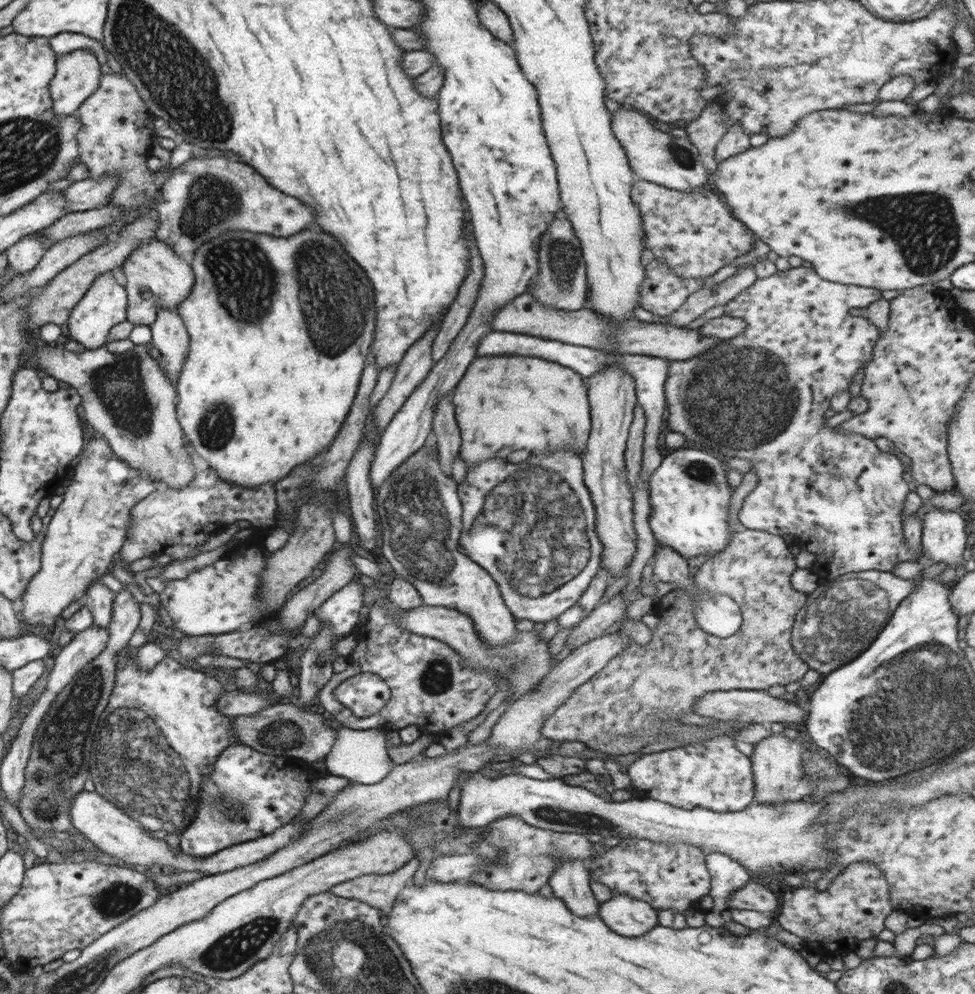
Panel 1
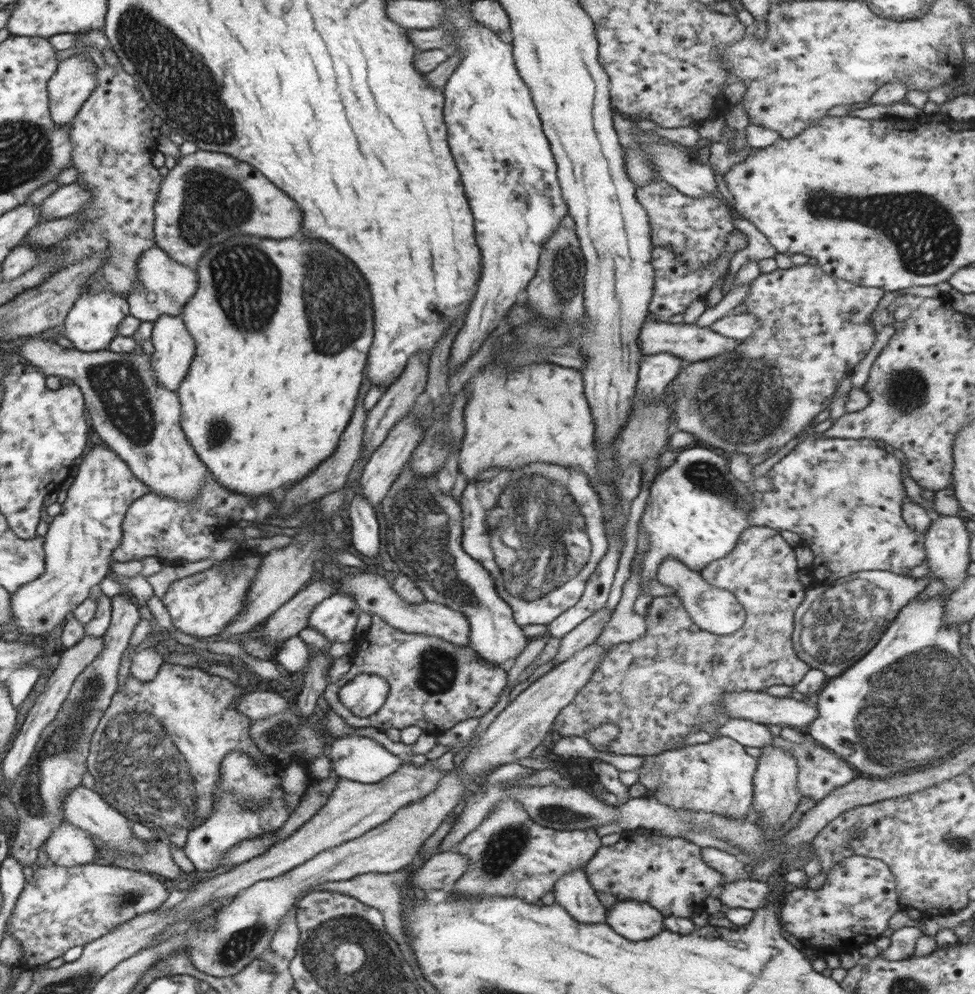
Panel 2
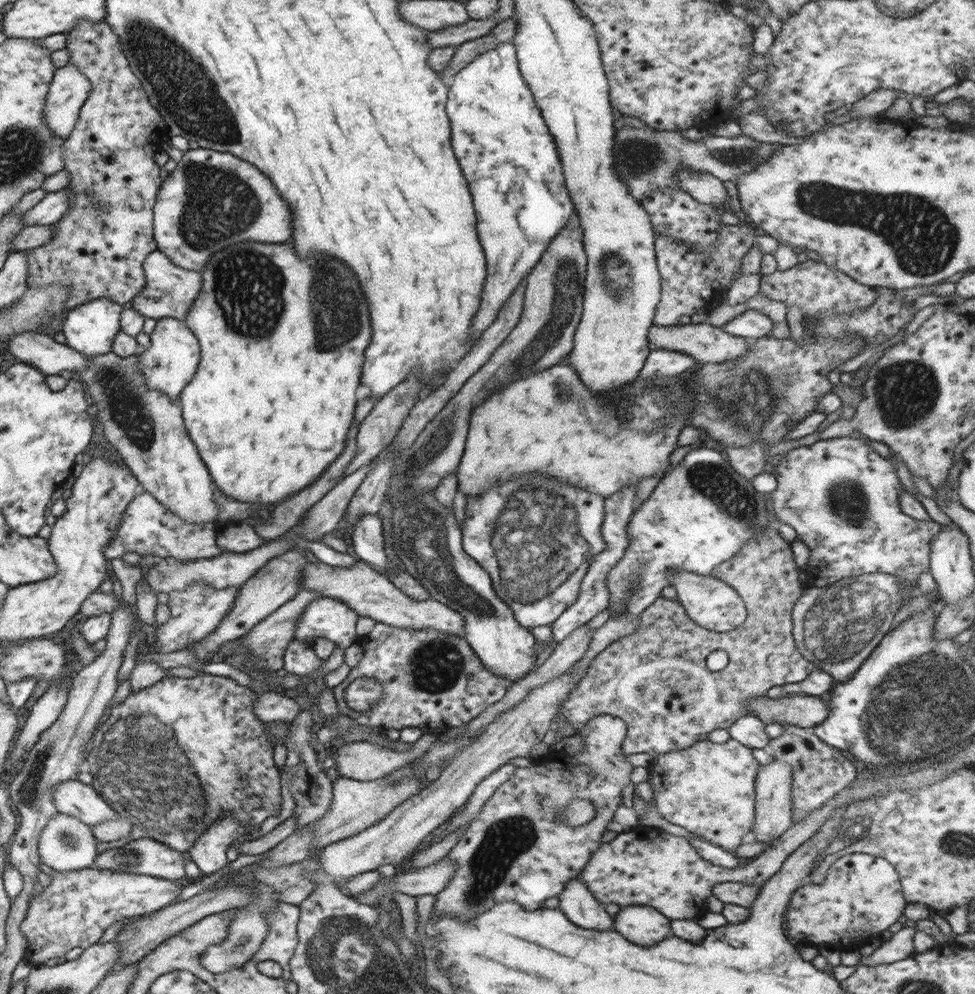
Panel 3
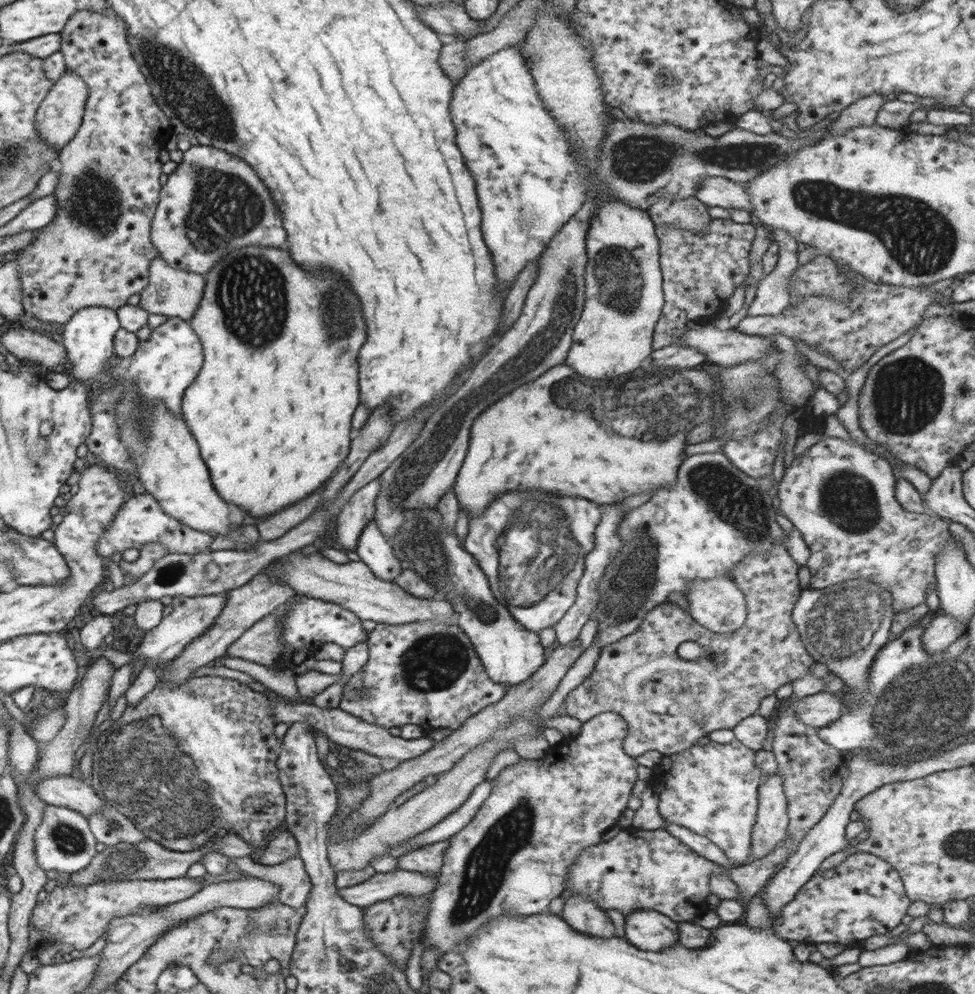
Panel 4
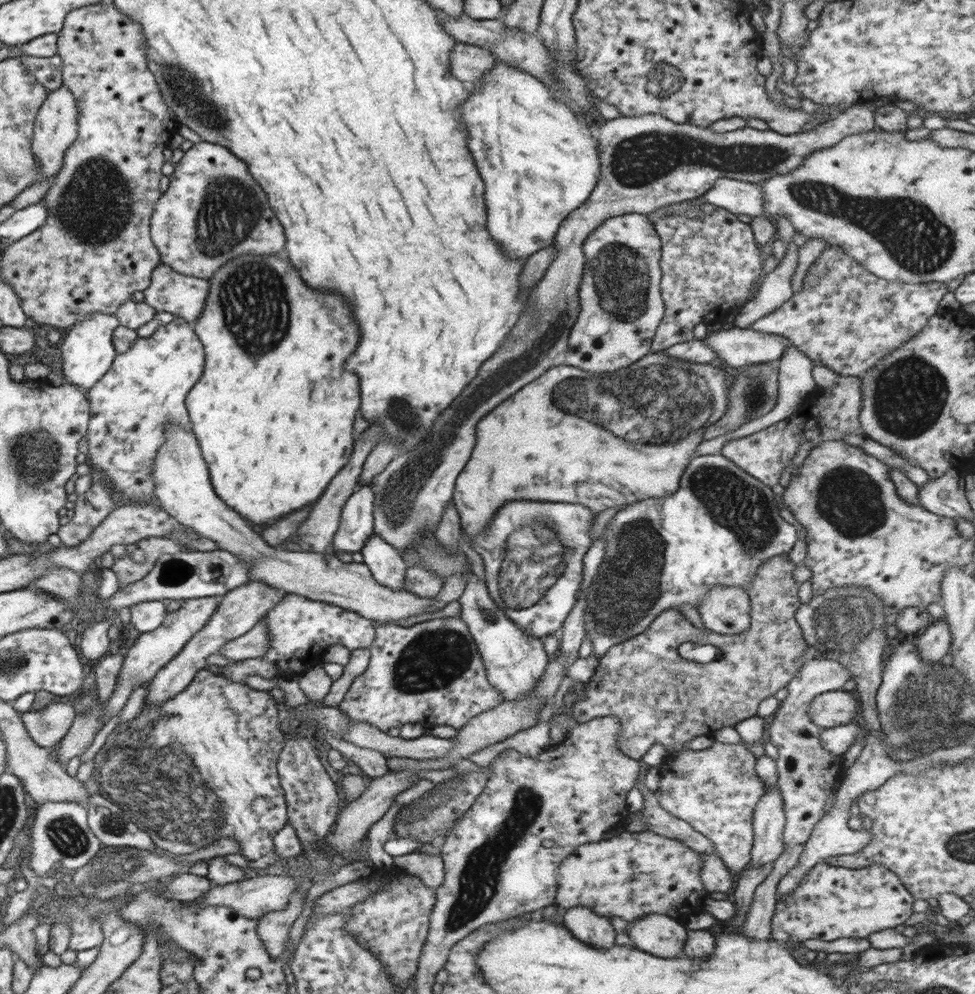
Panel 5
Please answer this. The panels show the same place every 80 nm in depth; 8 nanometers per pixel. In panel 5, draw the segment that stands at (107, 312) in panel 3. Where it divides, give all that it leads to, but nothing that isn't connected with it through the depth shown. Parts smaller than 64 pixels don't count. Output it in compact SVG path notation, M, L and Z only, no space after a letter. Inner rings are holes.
M95 312L87 319L78 321L64 330L65 335L60 346L62 354L58 366L60 367L59 374L66 383L76 385L80 390L86 391L108 372L117 355L112 335L118 325L119 320L116 315Z

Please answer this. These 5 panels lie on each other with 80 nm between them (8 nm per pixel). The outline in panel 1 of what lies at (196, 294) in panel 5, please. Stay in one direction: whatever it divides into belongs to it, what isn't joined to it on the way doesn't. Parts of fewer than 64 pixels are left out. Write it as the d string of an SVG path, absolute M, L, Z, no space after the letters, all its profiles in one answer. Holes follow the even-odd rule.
M154 238L134 249L123 263L127 292L127 320L134 326L151 326L159 308L177 310L177 306L190 294L195 283L192 266L161 240Z

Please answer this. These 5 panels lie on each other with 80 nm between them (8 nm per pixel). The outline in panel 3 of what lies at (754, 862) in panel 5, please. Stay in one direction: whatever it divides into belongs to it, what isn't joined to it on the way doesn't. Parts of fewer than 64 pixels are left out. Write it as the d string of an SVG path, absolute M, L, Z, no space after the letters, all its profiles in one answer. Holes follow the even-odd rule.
M774 758L767 765L759 765L755 778L755 821L751 830L760 842L772 842L793 826L792 767Z

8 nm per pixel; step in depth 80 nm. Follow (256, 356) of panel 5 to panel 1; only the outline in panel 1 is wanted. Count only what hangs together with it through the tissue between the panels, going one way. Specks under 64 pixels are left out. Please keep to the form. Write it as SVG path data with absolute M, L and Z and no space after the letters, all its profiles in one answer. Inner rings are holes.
M316 227L287 237L275 237L248 231L229 230L207 240L196 249L192 270L195 283L190 294L177 306L189 336L189 349L183 367L177 378L177 419L184 437L194 446L196 452L206 460L210 468L216 469L220 480L236 484L242 488L260 488L264 484L276 484L284 480L296 466L306 464L318 453L328 450L346 415L354 402L363 368L371 355L370 344L376 328L376 306L374 306L374 288L366 272L348 256L339 240Z

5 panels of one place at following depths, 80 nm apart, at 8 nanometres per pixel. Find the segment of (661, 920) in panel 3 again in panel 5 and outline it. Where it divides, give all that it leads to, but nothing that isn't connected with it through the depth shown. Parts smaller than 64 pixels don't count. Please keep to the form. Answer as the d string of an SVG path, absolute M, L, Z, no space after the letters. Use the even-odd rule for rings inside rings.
M650 913L634 919L627 935L638 950L654 956L672 958L682 954L682 948L686 946L687 929L679 919Z

